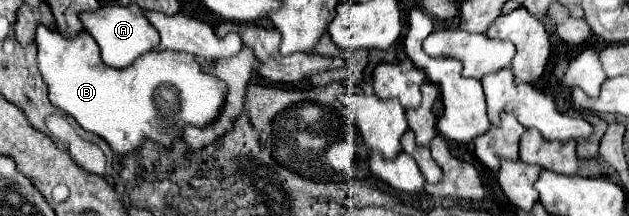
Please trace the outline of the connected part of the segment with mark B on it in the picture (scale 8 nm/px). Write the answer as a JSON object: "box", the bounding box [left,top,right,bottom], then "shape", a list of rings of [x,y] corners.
{"box":[35,26,227,156],"shape":[[[39,26],[35,42],[39,50],[39,70],[49,90],[49,102],[75,118],[83,130],[99,134],[103,140],[107,140],[117,156],[137,152],[145,142],[155,142],[159,148],[171,150],[173,142],[183,136],[187,126],[205,128],[213,124],[223,110],[223,100],[227,100],[227,88],[223,88],[223,82],[211,72],[205,72],[205,60],[195,60],[191,54],[153,50],[141,56],[129,68],[115,70],[103,64],[99,46],[87,32],[81,32],[75,38],[63,38],[59,32],[51,32],[47,26]]]}

